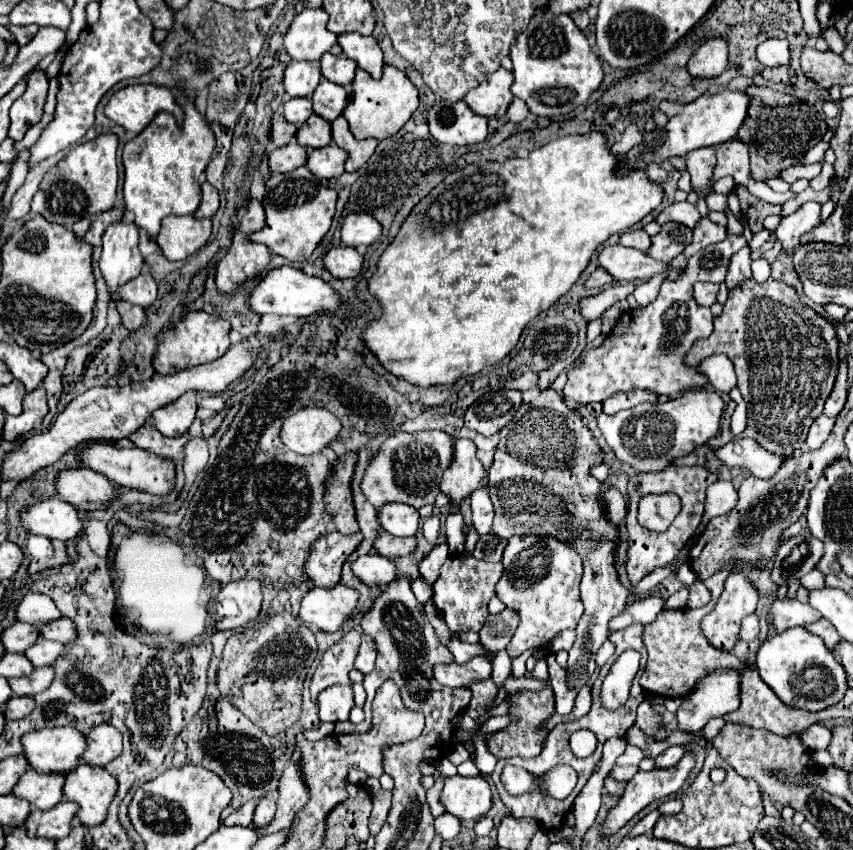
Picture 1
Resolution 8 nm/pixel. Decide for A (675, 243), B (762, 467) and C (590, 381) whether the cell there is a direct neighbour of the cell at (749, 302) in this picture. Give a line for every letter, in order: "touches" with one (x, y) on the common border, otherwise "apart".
A: apart
B: touches (763, 447)
C: touches (691, 347)

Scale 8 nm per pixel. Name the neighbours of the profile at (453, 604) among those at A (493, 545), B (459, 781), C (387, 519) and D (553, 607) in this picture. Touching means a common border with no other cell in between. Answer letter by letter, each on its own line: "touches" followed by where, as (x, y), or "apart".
A: touches (484, 559)
B: apart
C: apart
D: touches (500, 577)

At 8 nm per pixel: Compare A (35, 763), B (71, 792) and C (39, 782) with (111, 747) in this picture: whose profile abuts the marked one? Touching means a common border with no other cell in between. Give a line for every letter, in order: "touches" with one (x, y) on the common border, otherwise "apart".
A: touches (85, 748)
B: touches (91, 764)
C: apart

